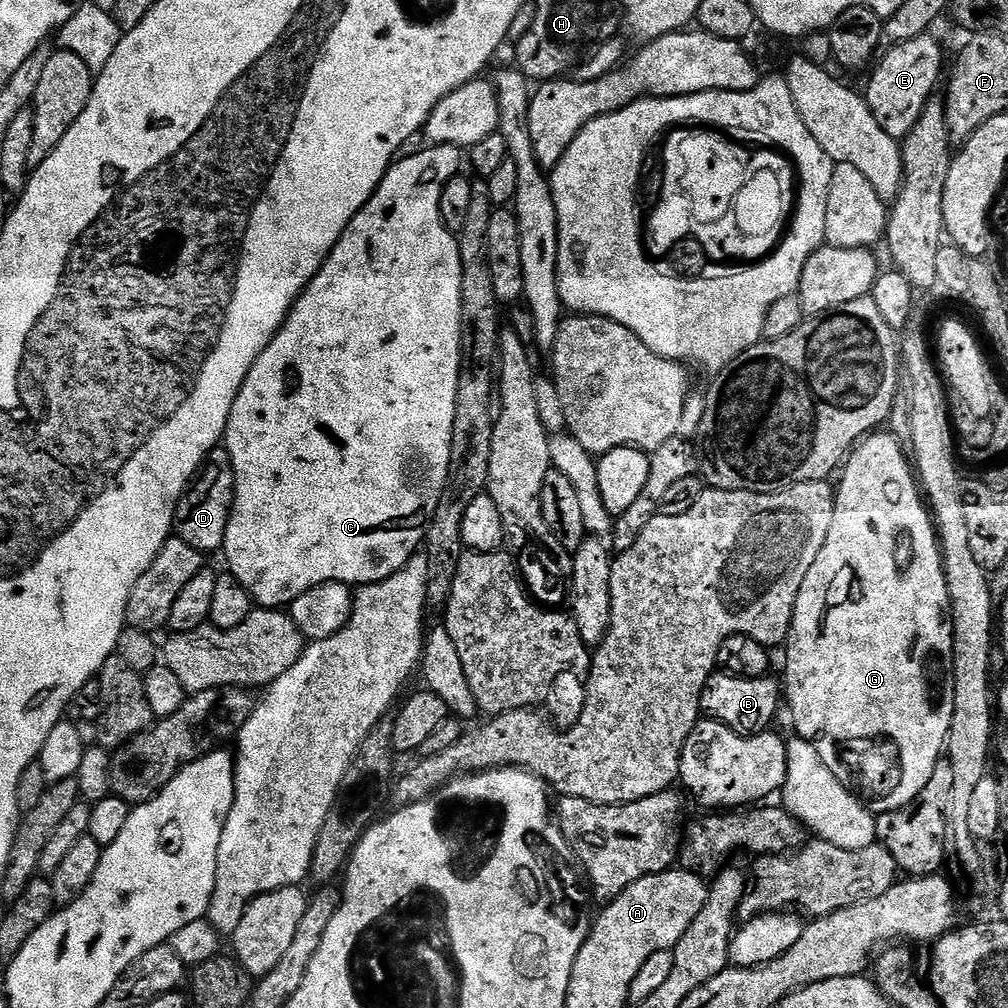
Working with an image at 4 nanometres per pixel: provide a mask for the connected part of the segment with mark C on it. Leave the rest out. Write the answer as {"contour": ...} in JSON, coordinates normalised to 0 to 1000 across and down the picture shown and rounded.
{"contour":[[[429,143],[429,144],[428,144],[428,145],[424,145],[424,146],[425,146],[425,147],[421,147],[421,148],[419,148],[419,149],[418,149],[418,151],[413,151],[413,152],[411,152],[411,153],[410,153],[410,155],[405,155],[405,156],[403,156],[403,157],[402,157],[402,159],[400,159],[400,157],[397,157],[397,158],[394,158],[394,159],[393,159],[393,160],[392,160],[392,162],[390,162],[390,164],[389,164],[389,166],[388,166],[388,167],[386,167],[386,169],[385,169],[385,172],[383,172],[383,174],[381,174],[381,176],[380,176],[380,177],[379,177],[379,181],[378,181],[378,182],[377,182],[377,183],[376,183],[376,184],[375,184],[375,186],[374,186],[374,187],[373,187],[373,190],[372,190],[372,191],[370,191],[370,193],[369,193],[369,195],[368,195],[368,196],[367,196],[367,197],[366,197],[366,198],[365,198],[365,199],[364,199],[364,200],[363,200],[363,202],[362,202],[362,204],[361,204],[361,206],[360,206],[360,208],[358,208],[358,210],[357,210],[357,211],[356,211],[356,212],[354,212],[354,214],[352,214],[352,215],[351,215],[351,216],[350,216],[350,217],[349,217],[349,219],[347,219],[347,221],[346,221],[346,222],[345,222],[345,226],[344,226],[344,227],[342,227],[342,229],[341,229],[341,231],[340,231],[340,232],[338,232],[338,233],[337,233],[337,238],[336,238],[336,239],[334,239],[334,241],[333,241],[333,242],[332,242],[332,244],[331,244],[331,245],[330,245],[330,246],[329,246],[329,248],[328,248],[328,250],[326,250],[326,251],[325,251],[325,255],[324,255],[324,256],[323,256],[323,257],[322,257],[322,258],[321,258],[321,262],[320,262],[320,263],[318,263],[318,265],[317,265],[317,266],[316,266],[316,267],[315,267],[315,269],[313,269],[313,275],[312,275],[312,276],[311,276],[311,278],[307,278],[307,280],[306,280],[306,285],[305,285],[305,286],[303,286],[303,287],[302,287],[302,289],[301,289],[301,290],[299,290],[299,291],[298,291],[298,293],[297,293],[297,294],[295,294],[295,295],[294,295],[294,297],[293,297],[293,299],[292,299],[292,301],[291,301],[291,303],[290,303],[290,306],[289,306],[289,308],[287,308],[287,310],[286,310],[286,314],[285,314],[285,315],[283,315],[283,316],[282,316],[282,319],[281,319],[281,321],[279,321],[279,322],[278,322],[278,326],[277,326],[277,327],[276,327],[276,328],[274,328],[274,332],[273,332],[273,333],[271,333],[271,334],[270,334],[270,337],[269,337],[269,338],[268,338],[268,339],[267,339],[267,340],[266,340],[266,341],[265,341],[265,343],[264,343],[264,344],[262,344],[262,346],[261,346],[261,347],[260,347],[260,351],[259,351],[259,352],[258,352],[258,353],[257,353],[257,355],[256,355],[256,356],[254,356],[254,358],[253,358],[253,359],[251,359],[251,361],[250,361],[250,365],[249,365],[249,366],[248,366],[248,368],[247,368],[247,369],[246,369],[246,370],[245,370],[245,371],[244,371],[244,375],[243,375],[243,376],[242,376],[242,378],[241,378],[241,379],[240,379],[240,383],[239,383],[239,384],[238,384],[238,386],[237,386],[237,387],[236,387],[236,391],[235,391],[235,392],[234,392],[234,394],[233,394],[233,395],[232,395],[232,403],[231,403],[231,404],[230,404],[230,406],[229,406],[229,407],[228,407],[228,411],[227,411],[227,412],[226,412],[226,426],[224,426],[224,428],[222,428],[222,432],[221,432],[221,434],[220,434],[220,437],[221,437],[221,439],[222,439],[222,440],[223,440],[223,441],[224,441],[224,440],[225,440],[225,439],[226,439],[226,452],[227,452],[227,454],[228,454],[228,455],[230,455],[230,464],[229,464],[229,460],[228,460],[228,468],[229,468],[229,471],[230,471],[230,472],[231,472],[231,473],[232,473],[232,495],[231,495],[231,498],[230,498],[230,512],[229,512],[229,514],[228,514],[228,515],[227,515],[227,516],[226,516],[226,521],[225,521],[225,522],[224,522],[224,530],[223,530],[223,531],[222,531],[222,543],[221,543],[221,545],[220,545],[220,552],[223,552],[223,554],[224,554],[224,555],[226,555],[226,563],[225,563],[225,566],[226,566],[226,567],[227,567],[227,568],[229,568],[229,570],[231,570],[231,571],[233,571],[233,572],[234,572],[234,576],[236,576],[236,577],[237,577],[237,578],[238,578],[238,580],[239,580],[239,582],[241,582],[241,583],[242,583],[242,584],[243,584],[243,586],[245,586],[245,587],[246,587],[246,590],[247,590],[247,591],[249,591],[249,592],[250,592],[250,594],[251,594],[251,596],[253,596],[253,598],[254,598],[254,599],[255,599],[255,600],[257,600],[257,602],[258,602],[258,603],[269,603],[269,604],[271,604],[271,605],[282,605],[282,604],[285,604],[285,603],[286,603],[286,602],[287,602],[287,601],[289,601],[289,600],[290,600],[290,599],[291,599],[291,598],[292,598],[292,597],[293,597],[293,596],[294,596],[294,594],[296,594],[296,592],[297,592],[297,591],[299,591],[299,590],[300,590],[300,589],[304,589],[304,585],[308,585],[308,584],[309,584],[309,583],[311,583],[311,582],[312,582],[312,581],[315,581],[315,580],[316,580],[316,579],[343,579],[343,580],[346,580],[346,581],[360,581],[360,580],[363,580],[363,579],[377,579],[377,578],[378,578],[378,577],[380,577],[380,575],[382,575],[382,574],[383,574],[383,573],[387,573],[387,572],[388,572],[388,571],[389,571],[389,570],[391,570],[391,569],[392,569],[392,568],[393,568],[393,567],[394,567],[394,566],[395,566],[395,565],[399,565],[399,564],[400,564],[400,563],[402,563],[402,562],[403,562],[403,561],[405,561],[405,556],[406,556],[406,555],[407,555],[407,554],[408,554],[408,552],[409,552],[409,551],[411,551],[411,549],[412,549],[412,548],[413,548],[413,547],[414,547],[414,545],[416,545],[416,544],[413,544],[413,543],[415,543],[415,542],[416,542],[416,540],[418,540],[418,541],[420,541],[420,540],[421,540],[421,539],[422,539],[422,536],[423,536],[423,528],[422,528],[422,525],[424,525],[424,523],[425,523],[425,521],[426,521],[426,519],[427,519],[427,517],[428,517],[428,514],[429,514],[429,509],[430,509],[430,507],[431,507],[431,505],[432,505],[432,503],[433,503],[433,501],[434,501],[434,500],[436,500],[436,498],[437,498],[437,489],[438,489],[438,487],[438,487],[438,477],[439,477],[439,476],[440,476],[440,475],[441,475],[441,472],[442,472],[442,469],[443,469],[443,467],[444,467],[444,459],[445,459],[445,458],[446,458],[446,450],[447,450],[447,449],[448,449],[448,416],[449,416],[449,415],[450,415],[450,411],[451,411],[451,410],[452,410],[452,392],[453,392],[453,391],[454,391],[454,371],[455,371],[455,370],[456,370],[456,355],[457,355],[457,344],[456,344],[456,304],[457,304],[457,302],[456,302],[456,274],[457,274],[457,270],[458,270],[458,260],[457,260],[457,259],[456,259],[456,256],[455,256],[455,252],[454,252],[454,250],[453,250],[453,249],[452,249],[452,248],[446,248],[446,250],[443,250],[443,248],[442,248],[442,247],[440,247],[440,246],[437,246],[437,237],[438,237],[438,236],[439,236],[439,234],[442,234],[442,227],[441,227],[441,224],[440,224],[440,220],[439,220],[439,218],[438,218],[438,217],[437,217],[437,193],[438,193],[438,192],[439,192],[439,191],[440,191],[440,186],[442,186],[442,184],[444,184],[444,180],[445,180],[445,179],[447,179],[447,178],[448,178],[448,176],[449,176],[449,175],[451,175],[451,174],[453,174],[453,172],[455,172],[455,171],[456,171],[456,170],[457,170],[457,167],[458,167],[458,151],[457,151],[457,148],[455,148],[455,147],[453,147],[453,146],[452,146],[452,144],[451,144],[451,143]]]}

